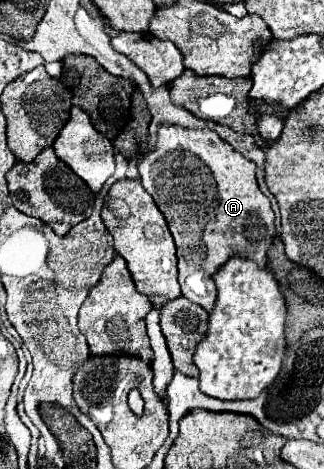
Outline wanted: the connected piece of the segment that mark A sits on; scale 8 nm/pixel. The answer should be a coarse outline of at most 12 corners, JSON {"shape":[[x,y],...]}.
{"shape":[[158,128],[138,162],[182,296],[214,308],[234,254],[274,236],[256,164],[210,128]]}

